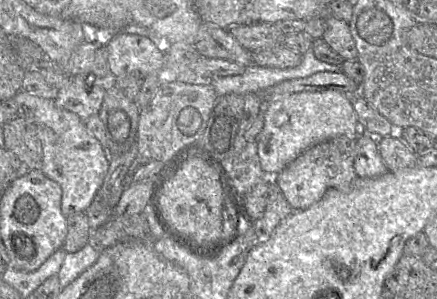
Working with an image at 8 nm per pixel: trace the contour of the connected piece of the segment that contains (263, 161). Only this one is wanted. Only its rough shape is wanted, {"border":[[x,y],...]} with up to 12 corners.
{"border":[[348,95],[263,101],[256,158],[268,177],[361,129]]}

